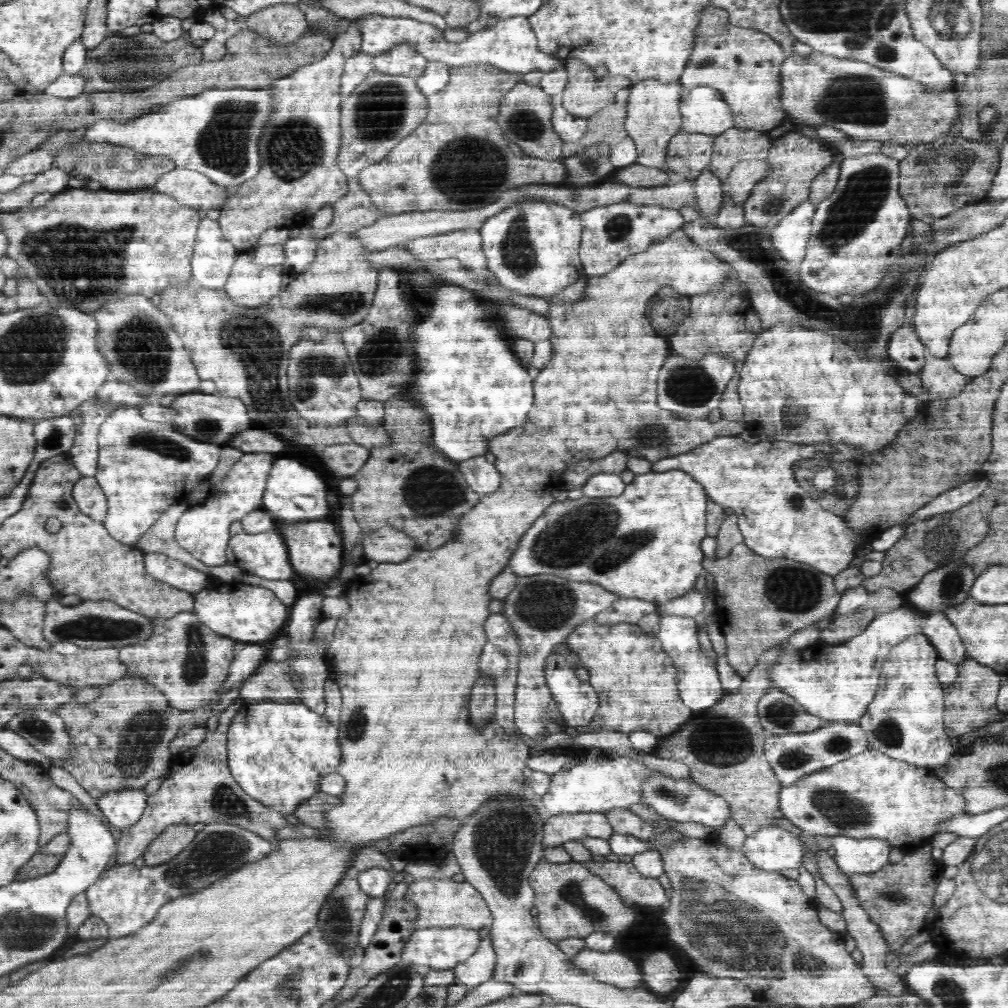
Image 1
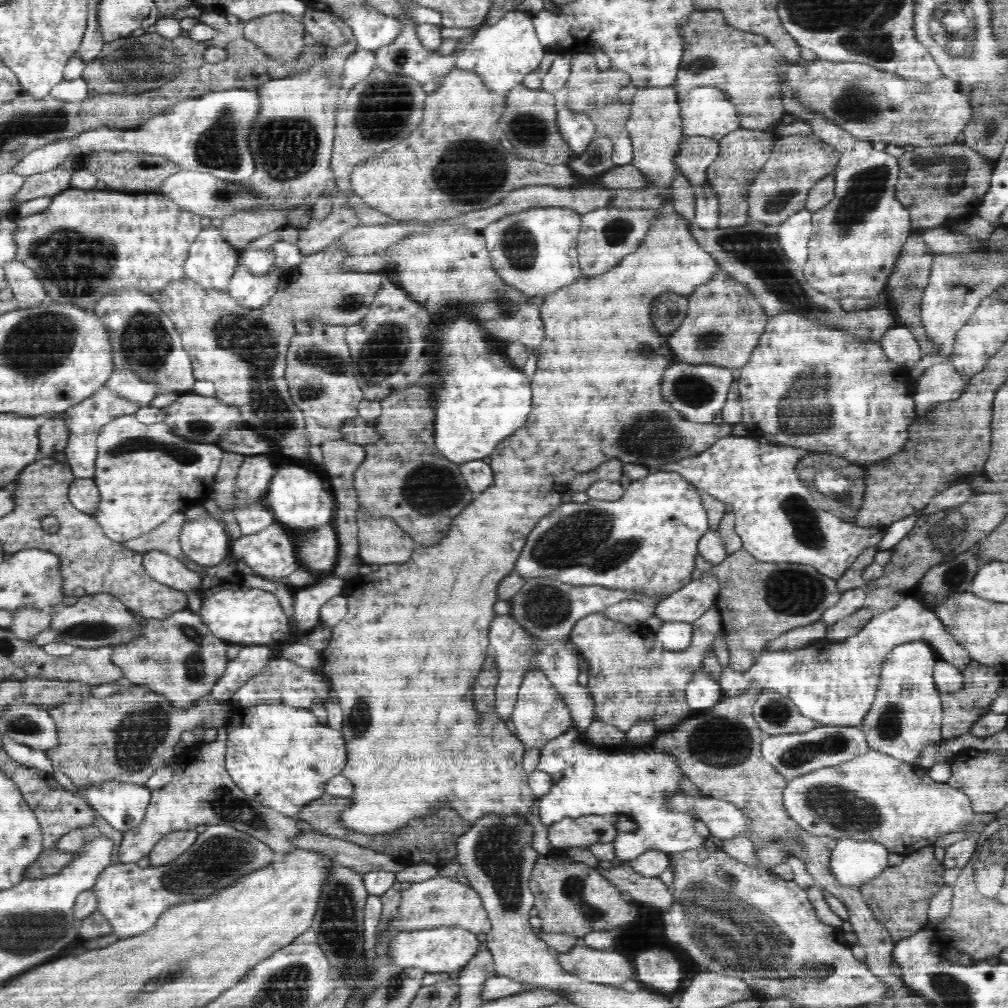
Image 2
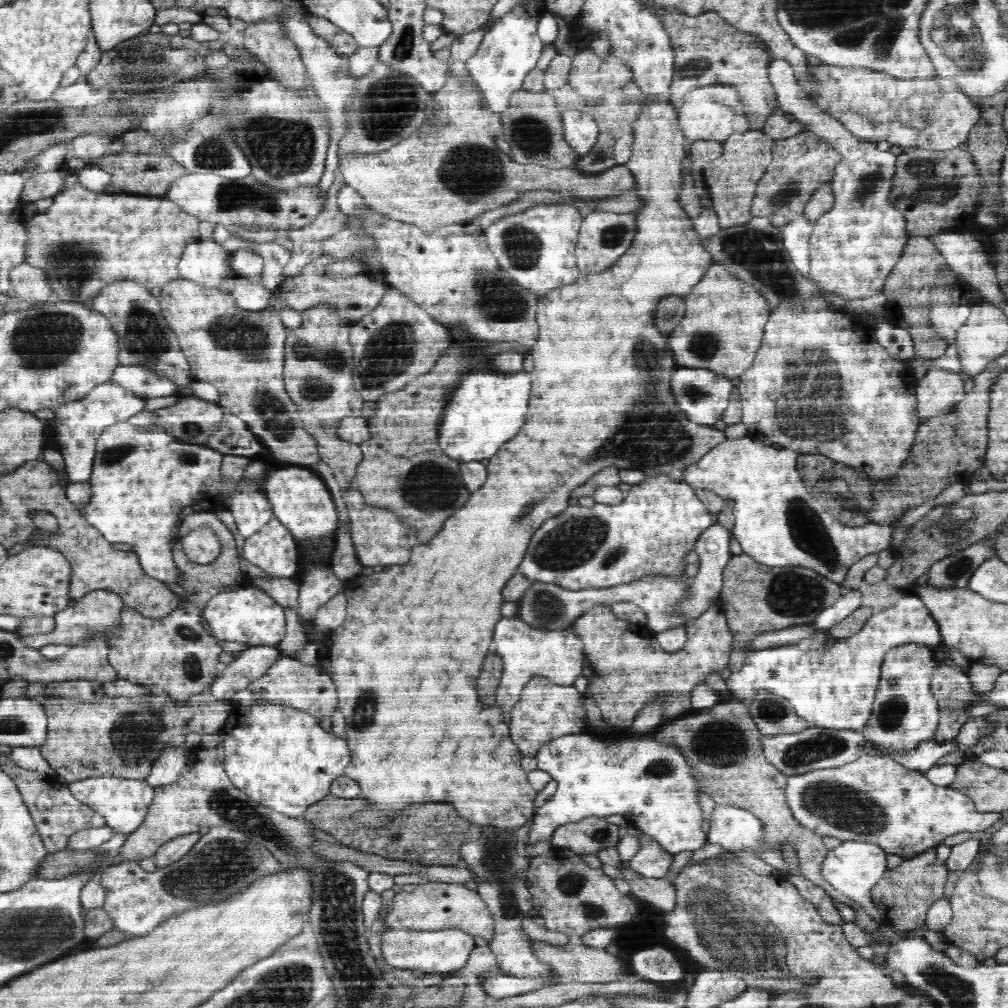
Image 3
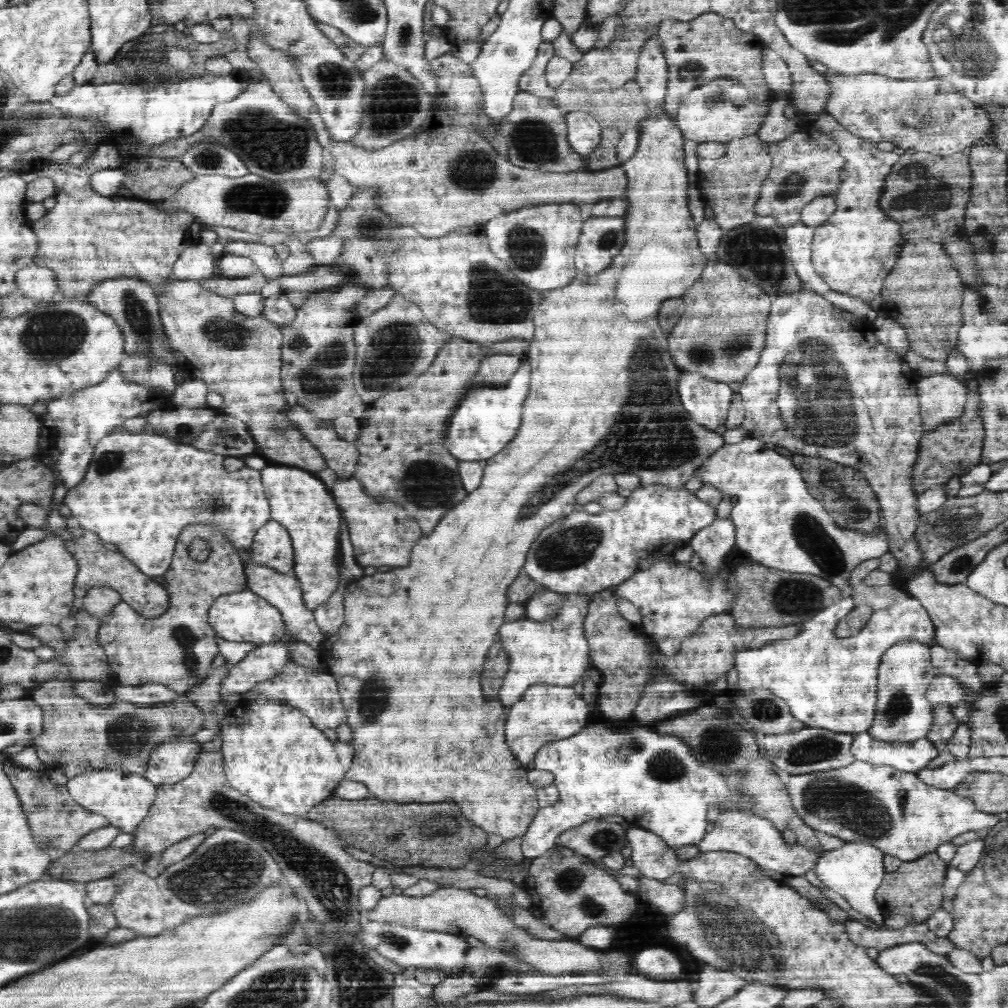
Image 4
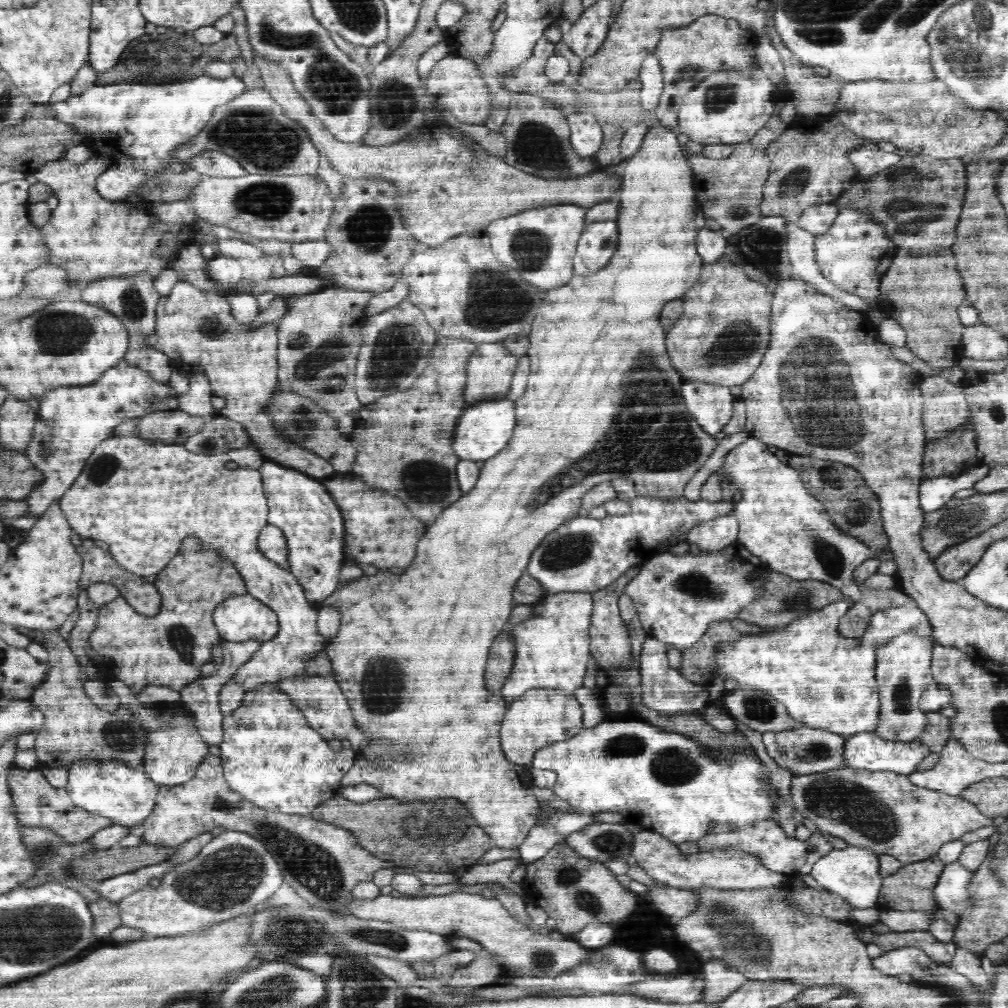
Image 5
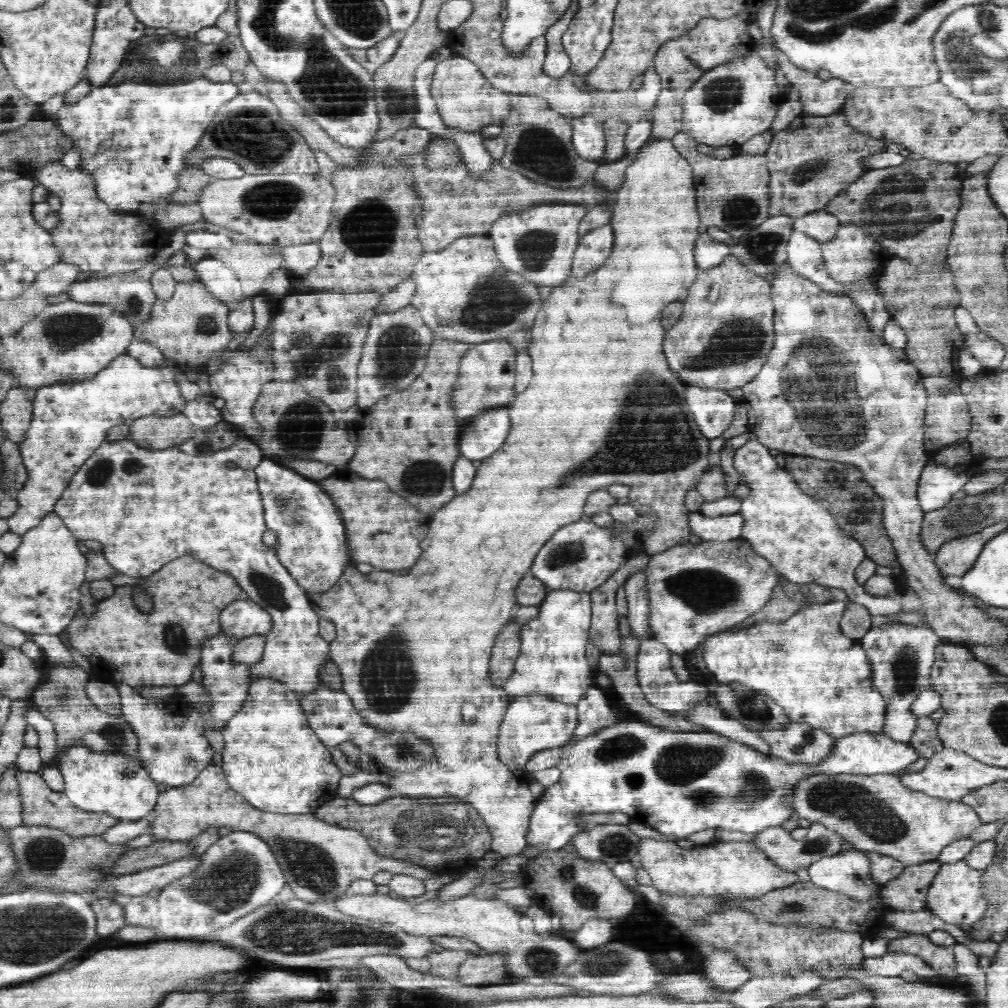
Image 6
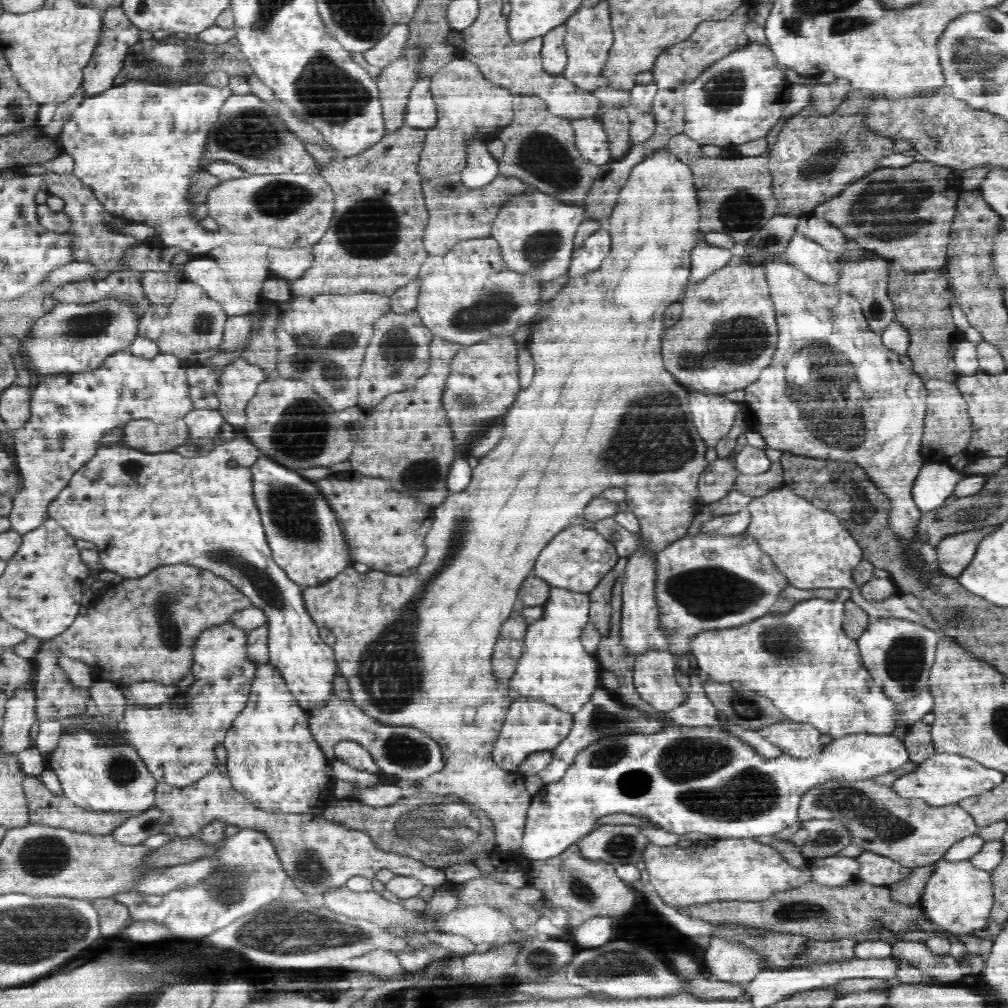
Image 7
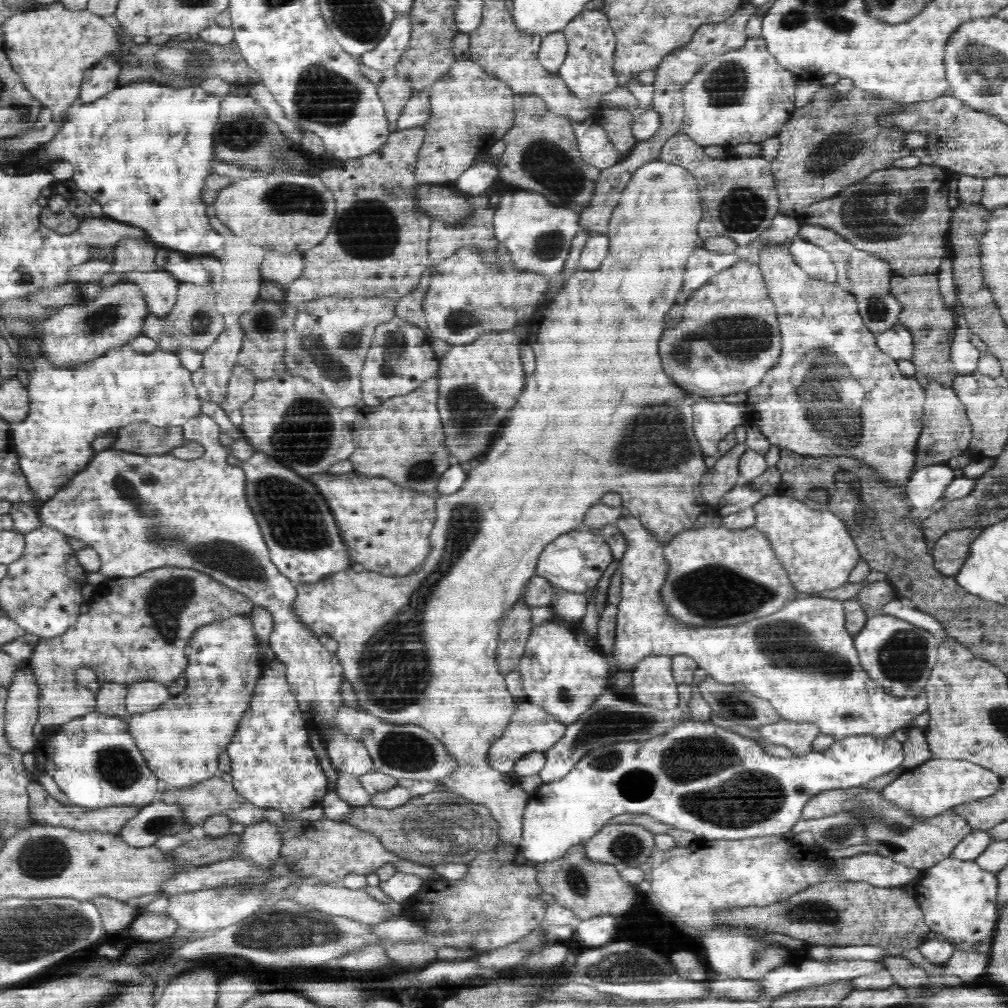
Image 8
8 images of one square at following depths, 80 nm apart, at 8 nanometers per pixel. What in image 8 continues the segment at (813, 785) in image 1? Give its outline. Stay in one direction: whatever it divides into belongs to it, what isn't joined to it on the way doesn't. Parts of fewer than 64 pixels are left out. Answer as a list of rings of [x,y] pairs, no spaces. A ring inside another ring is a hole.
[[[862,786],[834,788],[812,796],[812,800],[804,804],[801,818],[812,820],[841,812],[860,819],[861,826],[865,828],[864,844],[870,844],[873,852],[904,866],[917,868],[920,872],[950,857],[950,852],[974,830],[967,823],[967,819],[955,812],[954,808],[938,816],[919,820],[918,817],[900,808],[898,804],[891,804],[891,801],[887,800],[881,791],[866,789]]]

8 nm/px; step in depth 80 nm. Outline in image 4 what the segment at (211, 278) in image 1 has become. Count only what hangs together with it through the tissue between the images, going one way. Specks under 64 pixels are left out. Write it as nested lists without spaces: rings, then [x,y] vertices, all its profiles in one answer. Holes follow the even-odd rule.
[[[204,244],[186,248],[180,254],[180,260],[174,264],[174,276],[180,280],[212,278],[214,274],[216,274],[216,258]]]

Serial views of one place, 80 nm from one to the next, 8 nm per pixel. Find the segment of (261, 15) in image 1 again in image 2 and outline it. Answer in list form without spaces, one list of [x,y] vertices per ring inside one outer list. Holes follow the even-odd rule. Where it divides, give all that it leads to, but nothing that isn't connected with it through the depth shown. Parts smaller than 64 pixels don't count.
[[[268,13],[244,24],[244,38],[260,46],[272,60],[296,60],[304,51],[306,36],[300,17],[288,13]]]

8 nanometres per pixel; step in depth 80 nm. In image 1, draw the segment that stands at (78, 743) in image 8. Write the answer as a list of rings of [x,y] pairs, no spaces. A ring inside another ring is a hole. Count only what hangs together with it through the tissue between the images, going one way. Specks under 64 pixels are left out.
[[[143,789],[110,792],[96,799],[96,804],[108,817],[109,823],[122,830],[142,818],[148,797]]]

